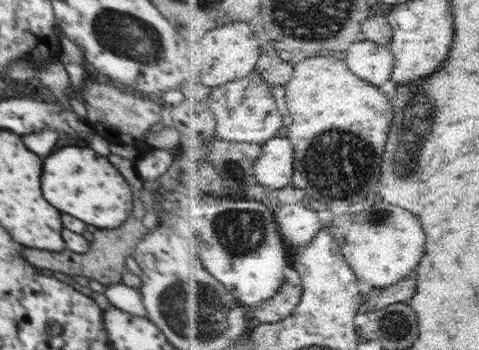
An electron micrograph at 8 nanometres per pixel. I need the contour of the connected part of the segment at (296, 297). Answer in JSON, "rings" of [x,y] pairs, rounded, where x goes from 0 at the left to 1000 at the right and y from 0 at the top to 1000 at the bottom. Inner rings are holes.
{"rings":[[[597,803],[580,843],[534,874],[534,906],[543,920],[580,923],[614,900],[628,871],[637,826],[628,814],[614,814]]]}

